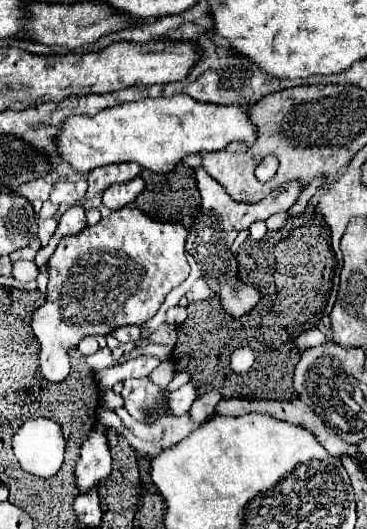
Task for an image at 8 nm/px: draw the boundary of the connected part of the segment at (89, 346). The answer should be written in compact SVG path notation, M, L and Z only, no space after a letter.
M87 336L79 342L77 350L83 354L83 356L89 356L89 354L95 354L97 350L105 348L105 338L103 336Z

